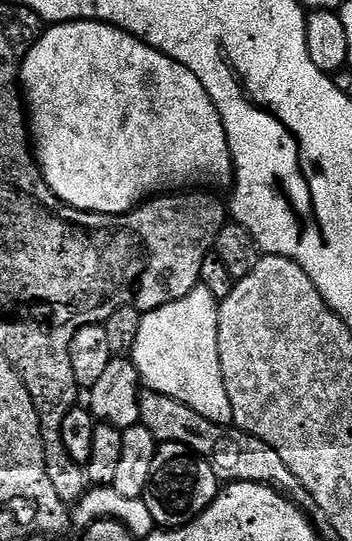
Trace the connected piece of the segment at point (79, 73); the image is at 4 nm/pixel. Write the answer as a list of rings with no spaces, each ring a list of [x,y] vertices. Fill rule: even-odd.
[[[91,21],[57,23],[49,26],[20,64],[19,84],[26,104],[26,122],[31,142],[34,144],[36,162],[40,164],[40,172],[44,174],[49,189],[63,203],[69,203],[80,211],[90,211],[94,215],[126,215],[129,211],[135,211],[141,203],[165,193],[180,193],[185,189],[216,189],[212,187],[224,186],[227,188],[233,182],[234,168],[226,129],[205,80],[186,69],[186,65],[174,61],[169,55],[163,55],[143,39],[135,39],[122,29],[112,27],[108,23]]]

